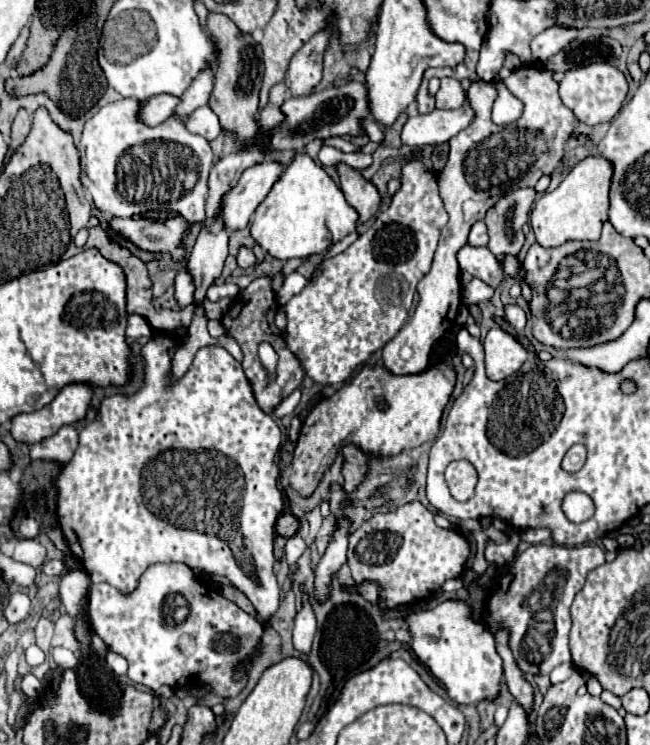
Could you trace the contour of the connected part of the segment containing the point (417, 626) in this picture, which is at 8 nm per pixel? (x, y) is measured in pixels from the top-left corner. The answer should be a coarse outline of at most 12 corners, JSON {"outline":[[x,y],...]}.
{"outline":[[447,600],[407,618],[411,648],[457,704],[495,702],[495,638]]}

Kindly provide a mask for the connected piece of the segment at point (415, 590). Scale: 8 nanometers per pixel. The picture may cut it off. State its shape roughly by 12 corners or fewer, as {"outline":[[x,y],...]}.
{"outline":[[421,502],[375,514],[349,536],[357,584],[381,610],[461,576],[469,542]]}

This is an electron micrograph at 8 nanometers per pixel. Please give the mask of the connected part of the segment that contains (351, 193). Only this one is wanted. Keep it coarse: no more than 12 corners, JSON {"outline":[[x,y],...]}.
{"outline":[[337,164],[345,200],[367,222],[379,210],[379,190],[347,164]]}

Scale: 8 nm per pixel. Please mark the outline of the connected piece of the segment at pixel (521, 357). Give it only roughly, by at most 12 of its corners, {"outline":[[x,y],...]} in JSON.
{"outline":[[505,330],[483,340],[491,380],[503,380],[527,360],[527,350]]}

